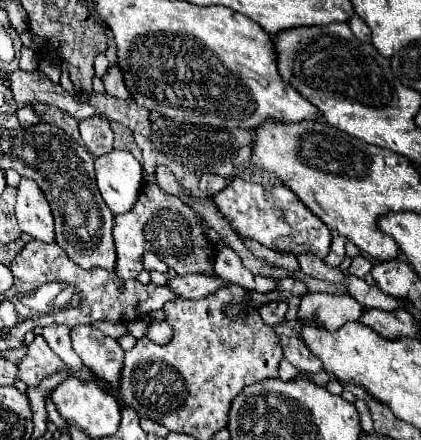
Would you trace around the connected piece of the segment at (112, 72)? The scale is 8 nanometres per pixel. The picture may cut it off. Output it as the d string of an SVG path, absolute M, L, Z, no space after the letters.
M111 65L107 69L107 73L103 75L103 83L105 83L105 91L109 95L115 95L115 97L121 97L121 99L129 99L129 91L127 87L123 85L123 73L119 69L119 65Z

